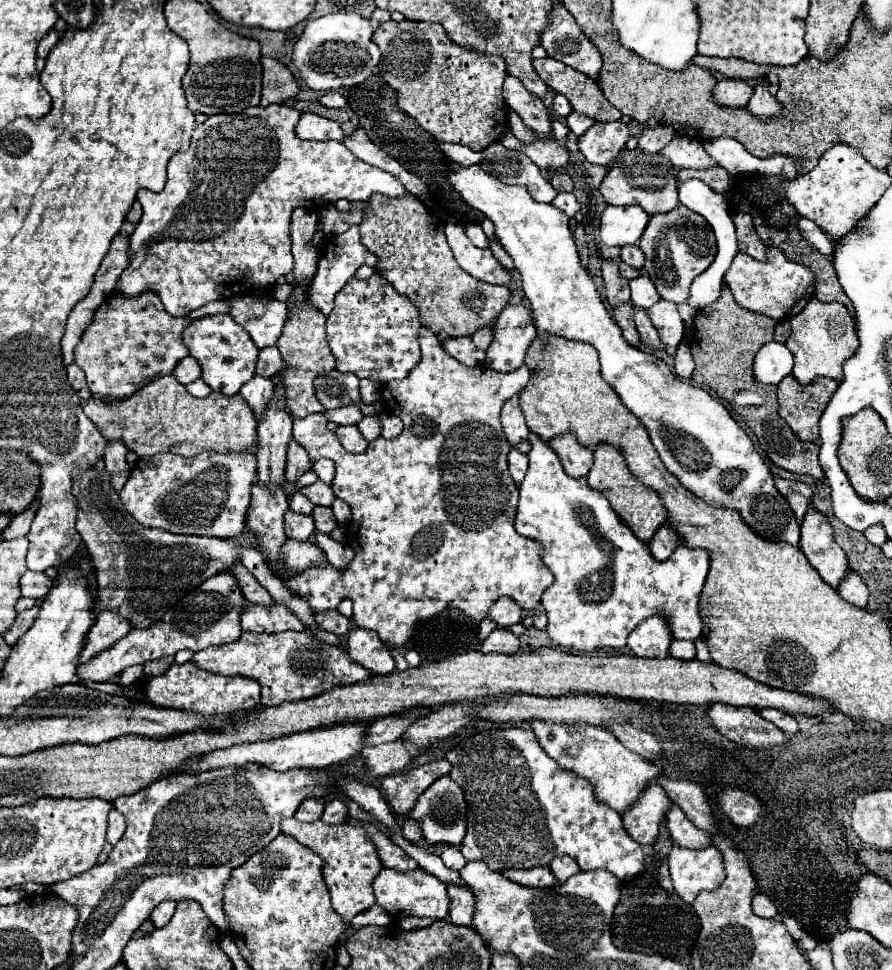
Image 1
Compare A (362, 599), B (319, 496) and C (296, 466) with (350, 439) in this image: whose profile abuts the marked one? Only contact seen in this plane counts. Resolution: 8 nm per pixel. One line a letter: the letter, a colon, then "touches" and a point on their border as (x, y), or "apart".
A: touches (348, 450)
B: apart
C: apart

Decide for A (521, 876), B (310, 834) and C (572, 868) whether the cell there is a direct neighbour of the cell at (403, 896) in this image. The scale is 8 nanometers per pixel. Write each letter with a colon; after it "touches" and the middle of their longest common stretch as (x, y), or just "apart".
A: apart
B: touches (372, 886)
C: apart

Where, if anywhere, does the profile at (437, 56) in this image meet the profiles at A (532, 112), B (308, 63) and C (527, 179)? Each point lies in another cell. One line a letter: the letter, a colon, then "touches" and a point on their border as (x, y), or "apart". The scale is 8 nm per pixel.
A: touches (502, 94)
B: touches (376, 45)
C: touches (491, 143)

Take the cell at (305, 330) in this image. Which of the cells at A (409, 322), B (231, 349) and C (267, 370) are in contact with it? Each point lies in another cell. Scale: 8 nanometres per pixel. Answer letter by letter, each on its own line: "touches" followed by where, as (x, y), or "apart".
A: touches (328, 343)
B: apart
C: touches (281, 360)

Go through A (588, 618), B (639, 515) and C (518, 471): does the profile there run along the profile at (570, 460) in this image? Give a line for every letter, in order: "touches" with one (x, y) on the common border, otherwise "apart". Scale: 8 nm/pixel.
A: touches (561, 463)
B: touches (592, 463)
C: apart

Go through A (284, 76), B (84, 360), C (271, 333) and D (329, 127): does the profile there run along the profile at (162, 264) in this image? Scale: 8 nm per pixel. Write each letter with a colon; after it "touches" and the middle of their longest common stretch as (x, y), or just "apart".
A: touches (273, 103)
B: touches (157, 296)
C: touches (239, 294)
D: touches (312, 140)

